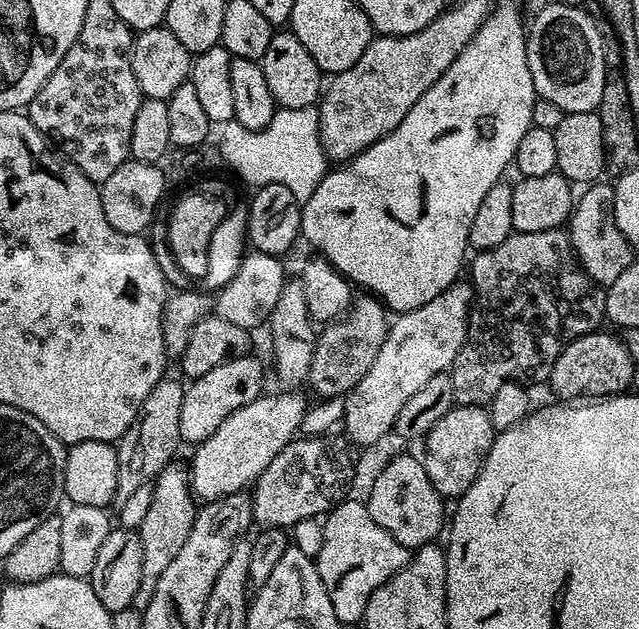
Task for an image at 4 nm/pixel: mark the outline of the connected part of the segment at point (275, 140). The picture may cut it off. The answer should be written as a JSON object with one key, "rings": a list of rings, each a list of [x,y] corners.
{"rings":[[[317,106],[304,109],[288,109],[287,107],[275,110],[272,121],[264,129],[253,131],[245,129],[244,125],[234,120],[229,121],[221,128],[218,148],[225,166],[238,173],[246,183],[251,183],[251,188],[257,189],[264,185],[285,185],[292,192],[292,197],[300,204],[306,203],[312,193],[316,193],[316,185],[320,185],[322,178],[328,170],[326,150],[322,147],[322,138],[318,132]]]}

